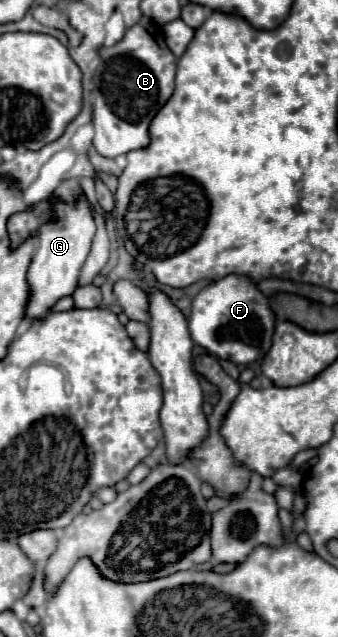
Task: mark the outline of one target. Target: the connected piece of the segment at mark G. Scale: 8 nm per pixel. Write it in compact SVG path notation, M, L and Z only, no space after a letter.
M84 196L76 204L54 202L54 210L58 214L58 220L48 222L40 228L38 248L32 254L32 262L30 262L28 276L26 276L30 290L28 290L28 302L26 302L24 316L30 320L46 318L52 306L60 298L74 294L74 290L78 288L80 268L90 252L90 244L96 234L96 224L90 212L90 204Z

